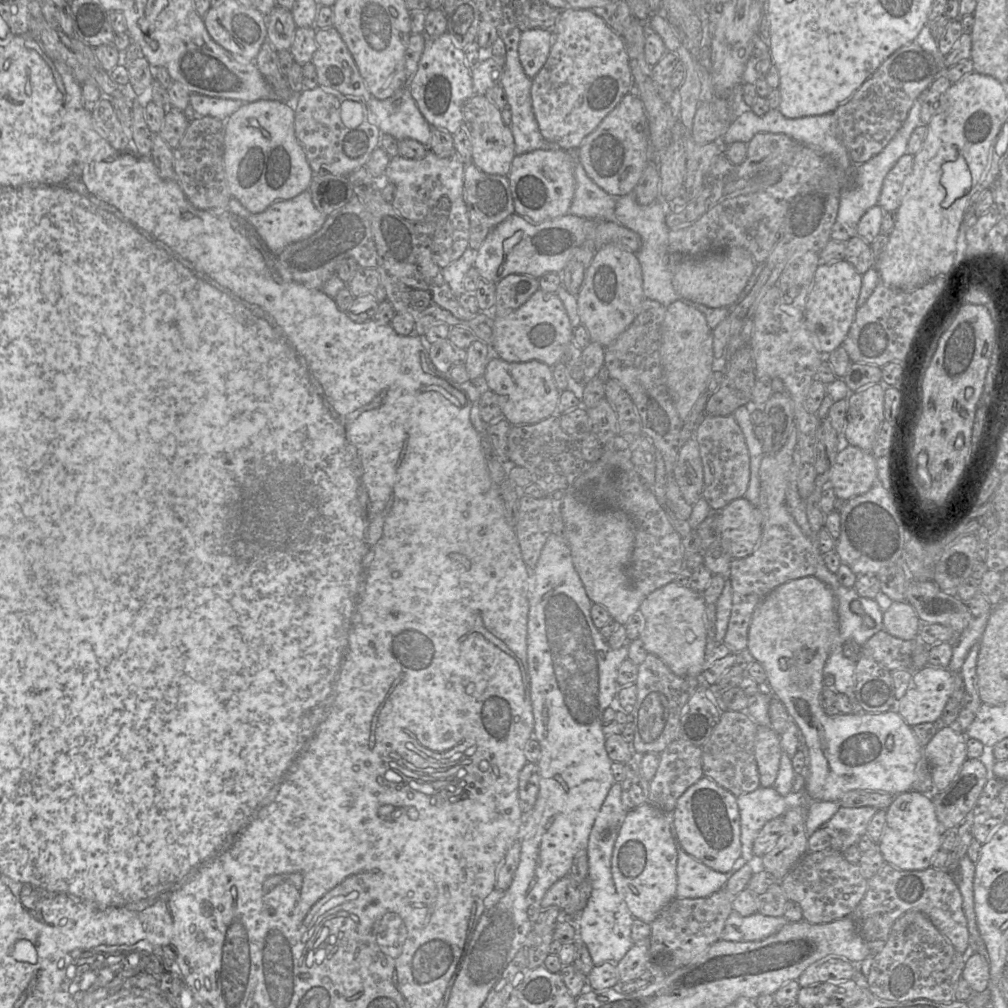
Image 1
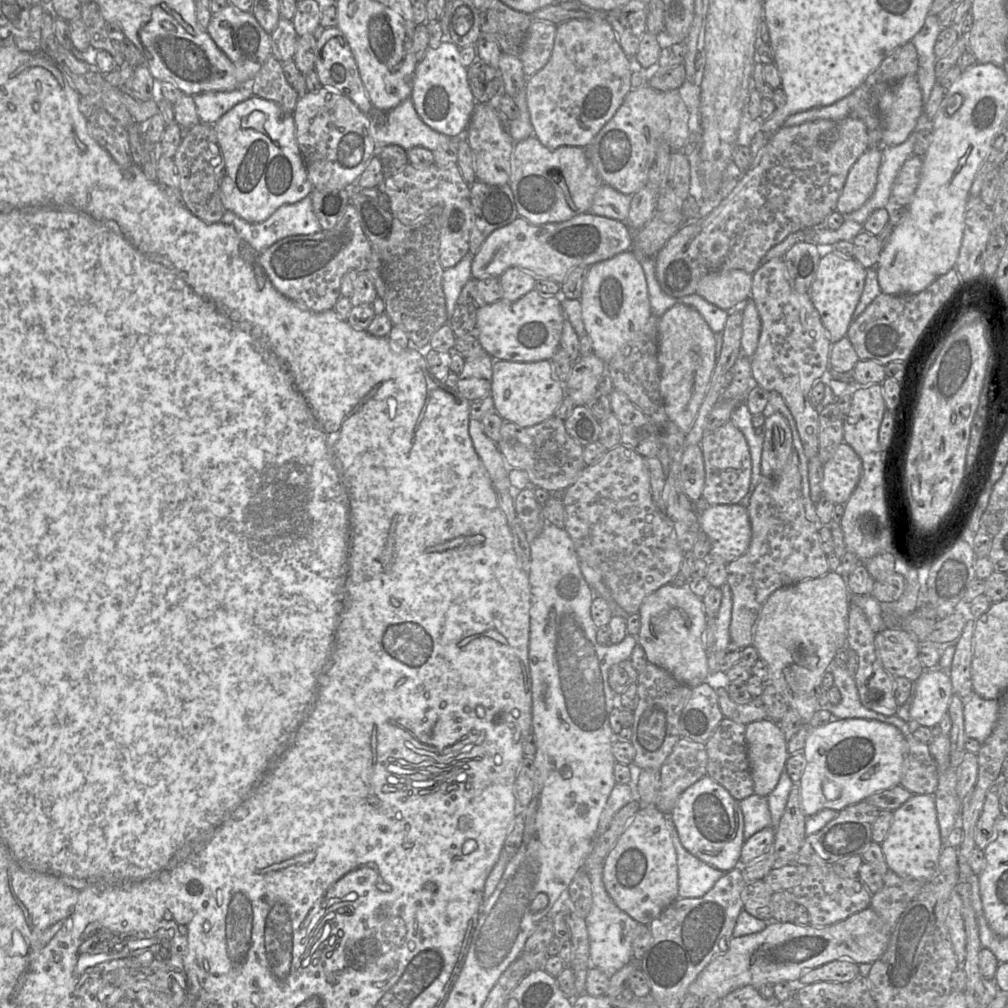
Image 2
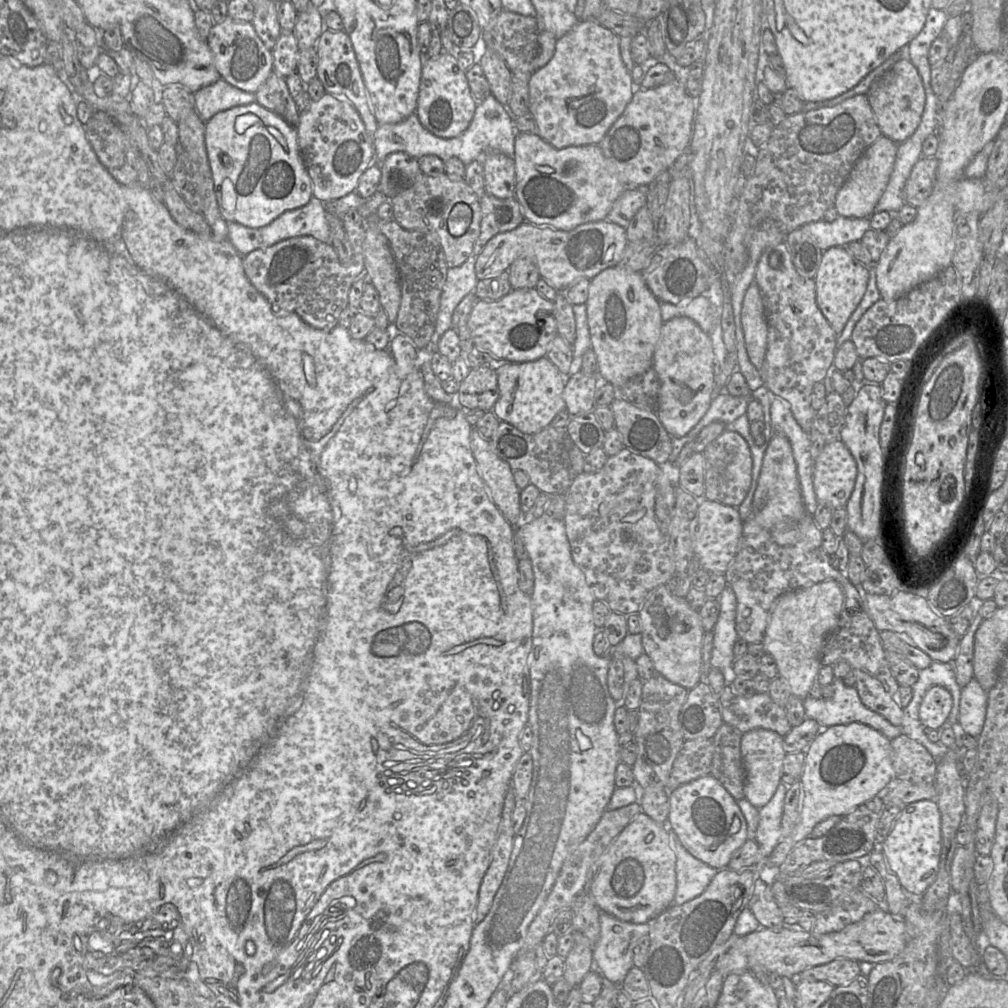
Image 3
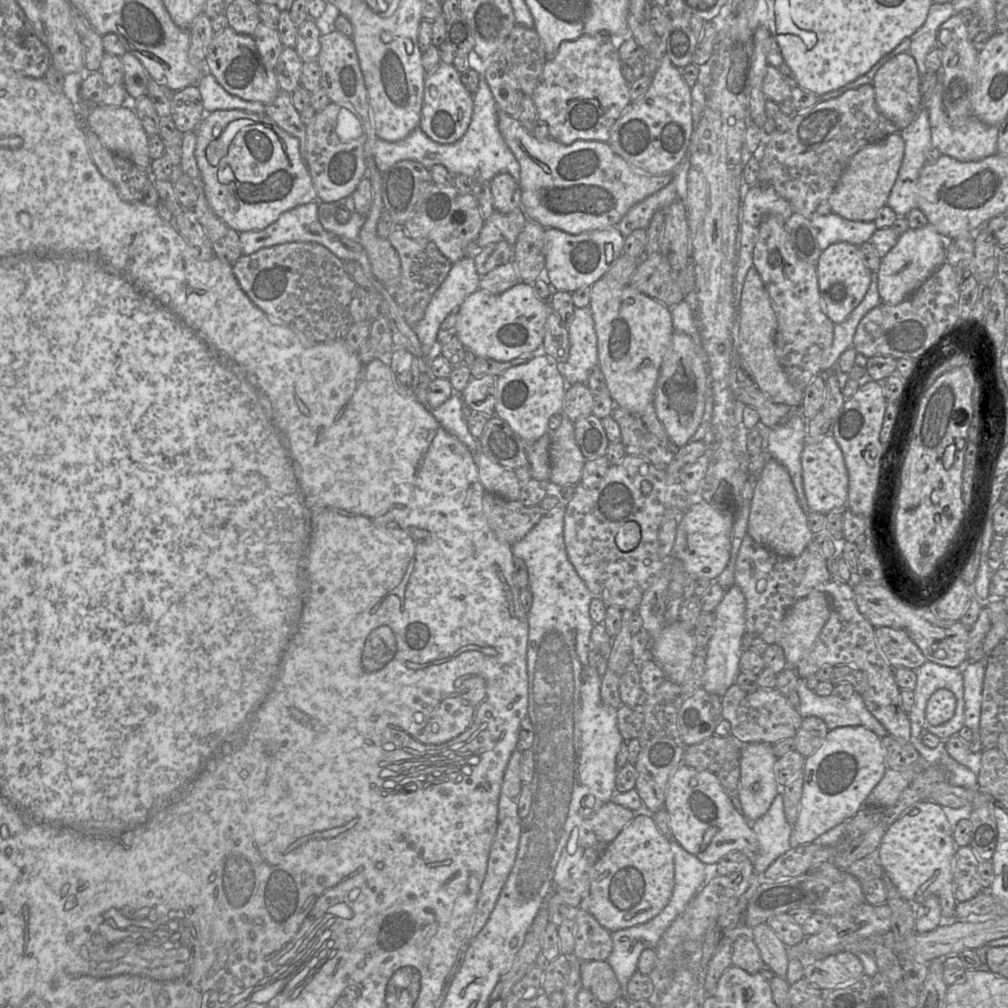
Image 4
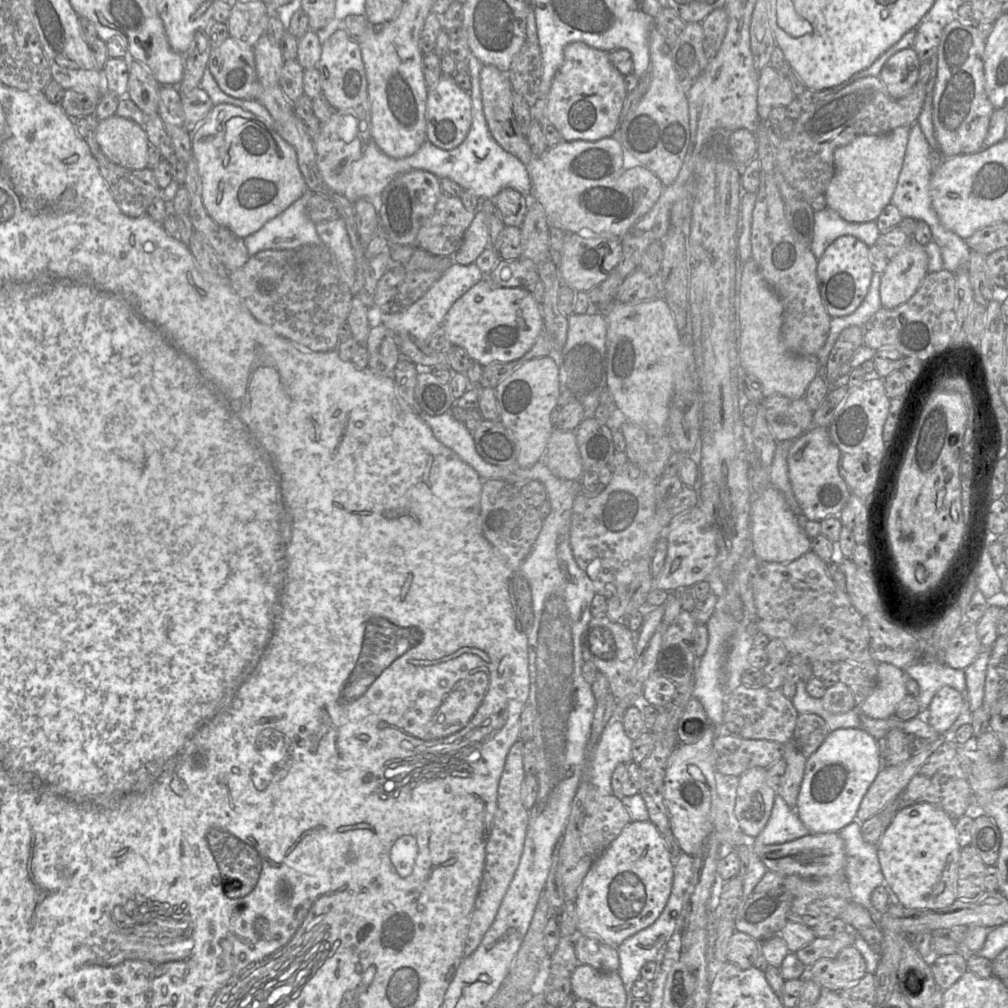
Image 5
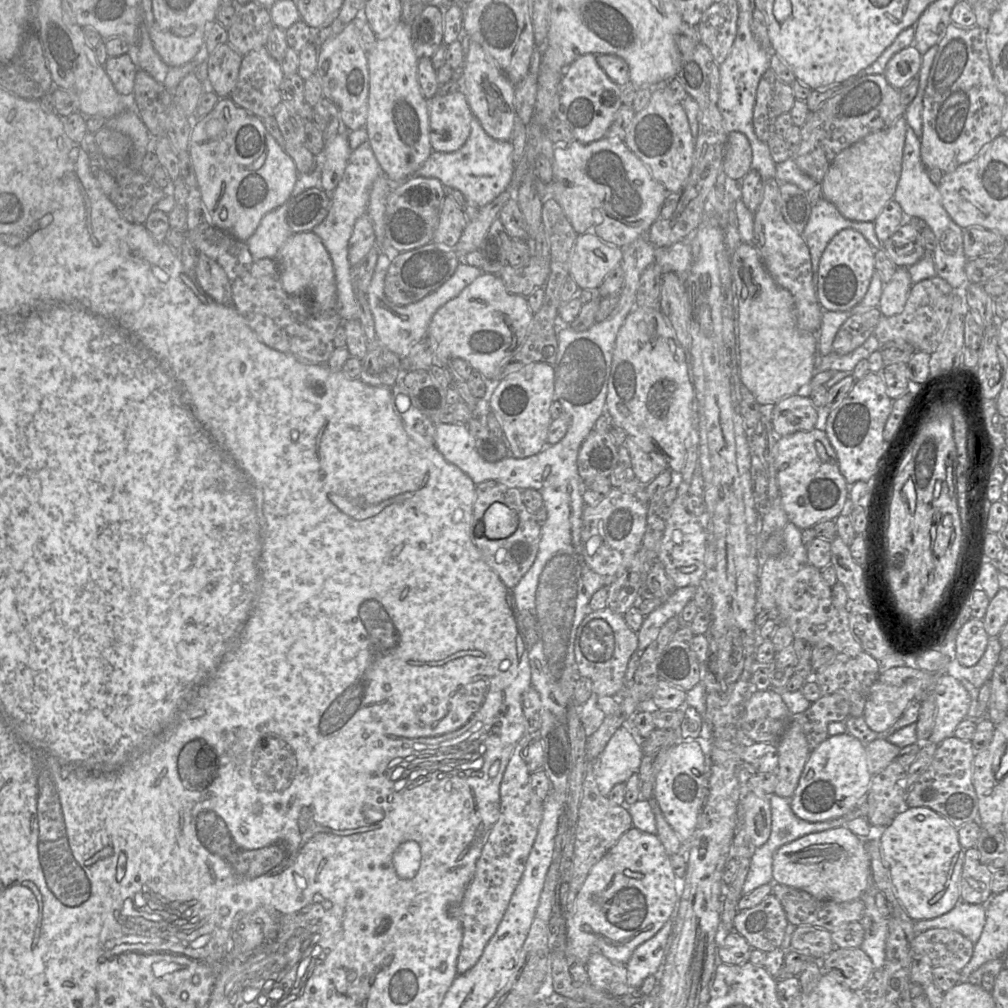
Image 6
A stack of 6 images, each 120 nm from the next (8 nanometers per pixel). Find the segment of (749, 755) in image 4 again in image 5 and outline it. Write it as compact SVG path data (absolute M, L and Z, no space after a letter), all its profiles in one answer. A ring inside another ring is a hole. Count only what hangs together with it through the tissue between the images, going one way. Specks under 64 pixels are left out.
M766 769L746 770L735 785L734 815L742 832L750 838L755 838L764 829L777 795L776 787L767 783Z

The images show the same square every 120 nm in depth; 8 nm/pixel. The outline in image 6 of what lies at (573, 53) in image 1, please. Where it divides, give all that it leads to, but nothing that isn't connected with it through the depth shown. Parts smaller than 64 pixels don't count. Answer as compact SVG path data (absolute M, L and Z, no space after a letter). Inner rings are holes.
M597 55L580 56L565 69L560 83L556 119L571 130L576 141L590 143L604 138L621 106L621 87L599 66Z

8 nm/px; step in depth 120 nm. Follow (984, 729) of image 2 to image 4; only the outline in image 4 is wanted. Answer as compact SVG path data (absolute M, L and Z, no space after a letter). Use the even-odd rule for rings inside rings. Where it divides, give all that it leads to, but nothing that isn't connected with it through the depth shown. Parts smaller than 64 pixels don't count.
M986 659L962 667L964 680L964 702L965 719L964 726L972 729L979 729L982 691L986 670Z

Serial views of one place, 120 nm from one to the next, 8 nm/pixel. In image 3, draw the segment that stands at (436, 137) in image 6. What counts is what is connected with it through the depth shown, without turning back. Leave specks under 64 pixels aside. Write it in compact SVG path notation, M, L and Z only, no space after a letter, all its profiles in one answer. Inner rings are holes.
M443 51L437 57L424 57L415 113L426 129L441 138L457 137L469 126L477 104L457 56Z

